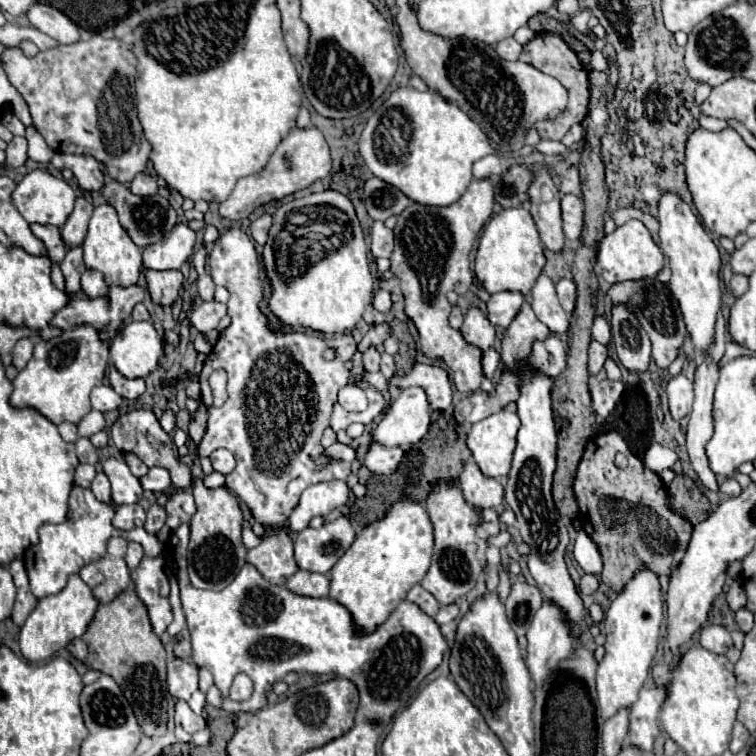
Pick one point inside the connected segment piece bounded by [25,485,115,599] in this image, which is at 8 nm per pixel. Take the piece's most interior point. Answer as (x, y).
(62, 550)

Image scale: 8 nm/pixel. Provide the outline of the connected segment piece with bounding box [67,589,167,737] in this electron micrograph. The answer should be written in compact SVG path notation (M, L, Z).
M133 589L123 591L111 603L101 603L91 625L87 627L87 633L79 639L73 639L67 649L85 667L101 671L119 683L147 737L161 737L167 733L167 717L163 711L165 647L153 633L147 607L139 601Z

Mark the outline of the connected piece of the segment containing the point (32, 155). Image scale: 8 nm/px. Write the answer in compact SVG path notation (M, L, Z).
M27 127L27 135L25 135L29 149L27 149L27 157L35 163L49 163L53 157L51 147L45 143L45 139L35 131L35 127Z

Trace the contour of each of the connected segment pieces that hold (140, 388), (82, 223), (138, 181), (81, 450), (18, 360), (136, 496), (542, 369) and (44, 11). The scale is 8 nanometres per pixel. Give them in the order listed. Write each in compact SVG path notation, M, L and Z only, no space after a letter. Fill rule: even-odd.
M109 365L109 381L111 387L125 399L137 399L145 391L145 381L143 379L127 379L115 371L113 365Z
M79 197L75 201L73 213L69 215L65 227L61 229L61 235L63 235L63 241L67 243L67 249L77 247L77 245L83 243L85 233L87 233L87 223L91 219L91 213L93 213L93 205L85 197Z
M139 173L133 181L131 181L131 187L129 187L135 195L141 195L141 197L151 197L157 193L157 181L155 177L147 175L147 173Z
M85 437L77 439L75 447L77 447L77 457L79 457L81 463L91 463L91 465L97 463L97 459L99 459L97 457L97 449L91 445L89 439L85 439Z
M33 339L17 341L17 345L13 349L13 365L17 367L17 371L21 371L27 365L31 355L33 355Z
M109 457L103 463L103 471L111 483L111 493L113 493L115 505L131 505L131 503L141 501L143 489L139 485L139 479L129 471L129 467L123 459Z
M549 335L545 341L537 341L533 345L533 353L527 361L539 373L549 375L549 377L557 377L565 369L567 345L557 335Z
M35 3L29 13L27 13L29 21L33 27L37 27L39 31L47 33L49 37L57 39L61 45L71 45L79 41L79 27L61 11L57 11L55 7L49 7L45 3Z

